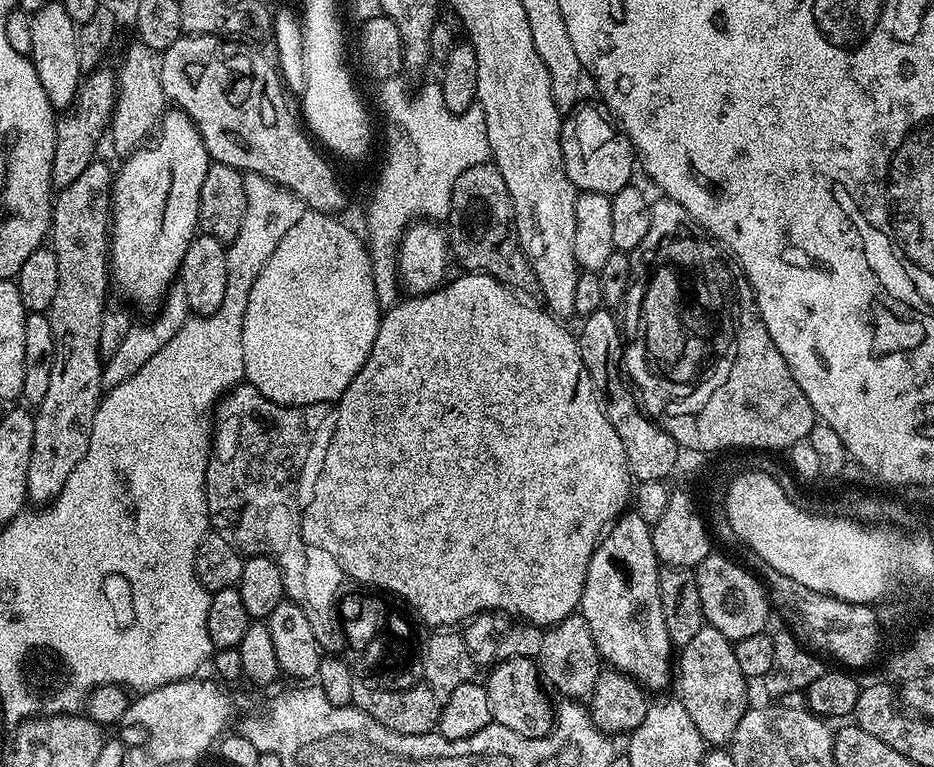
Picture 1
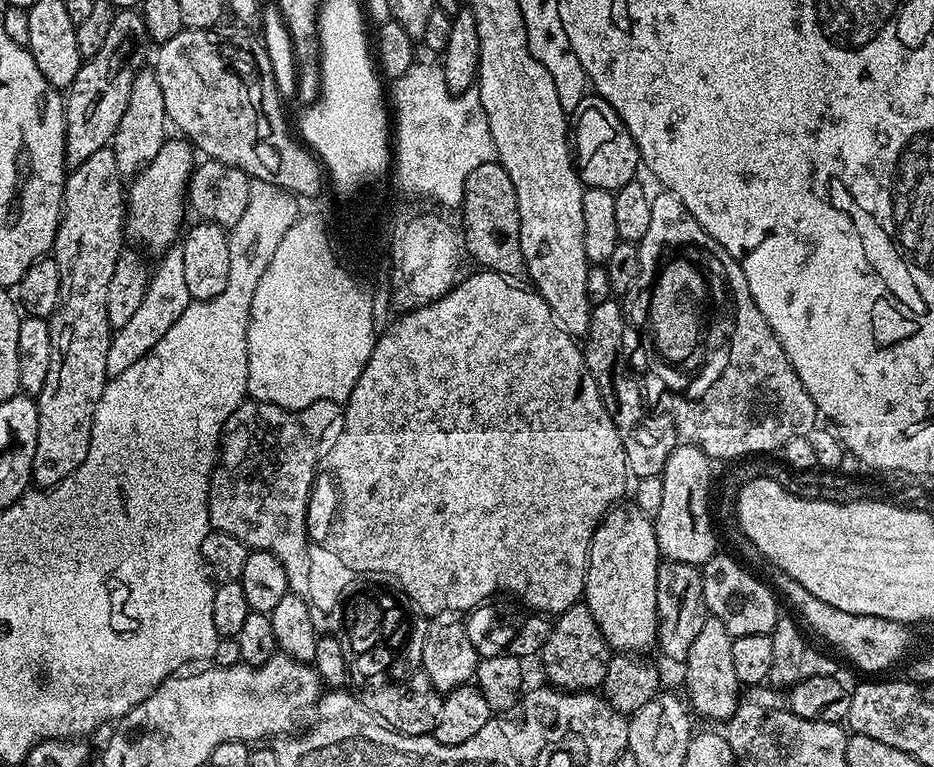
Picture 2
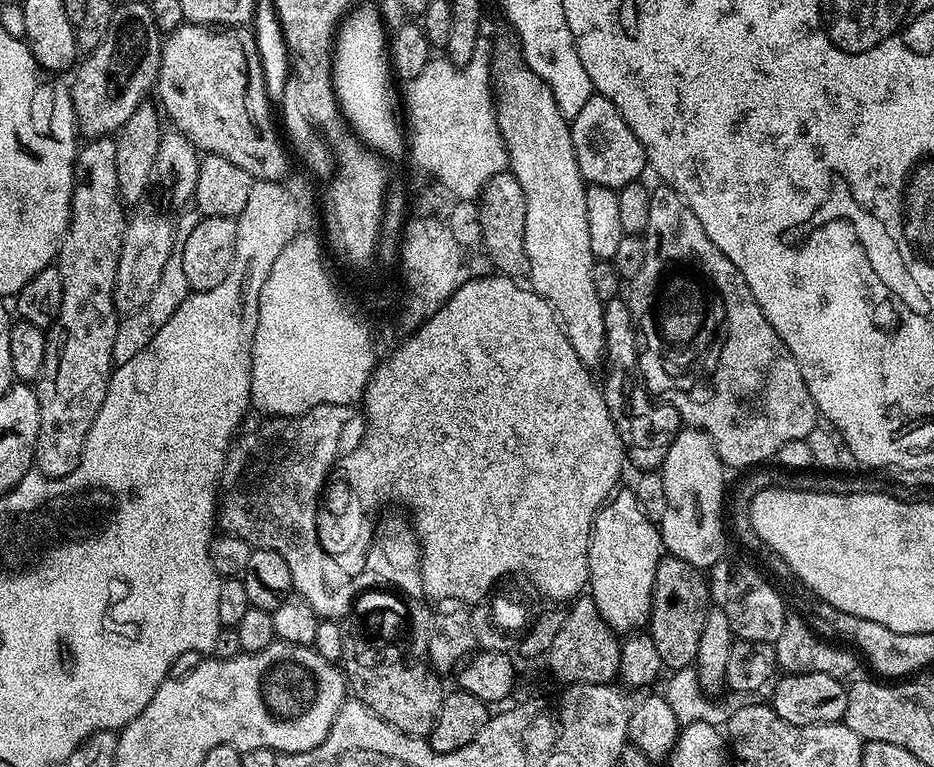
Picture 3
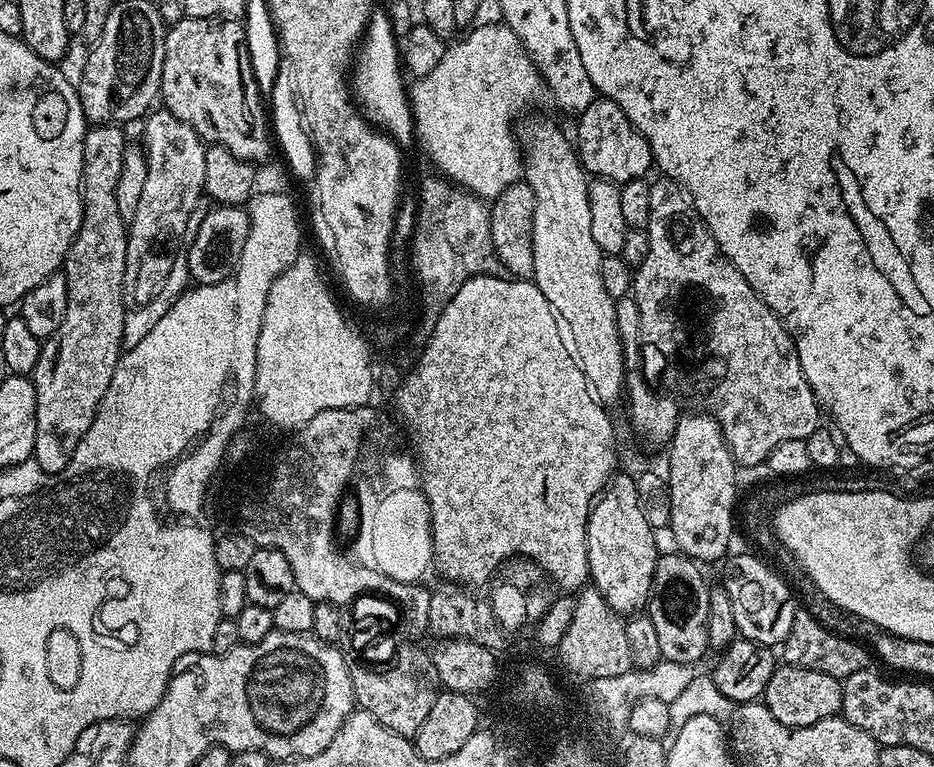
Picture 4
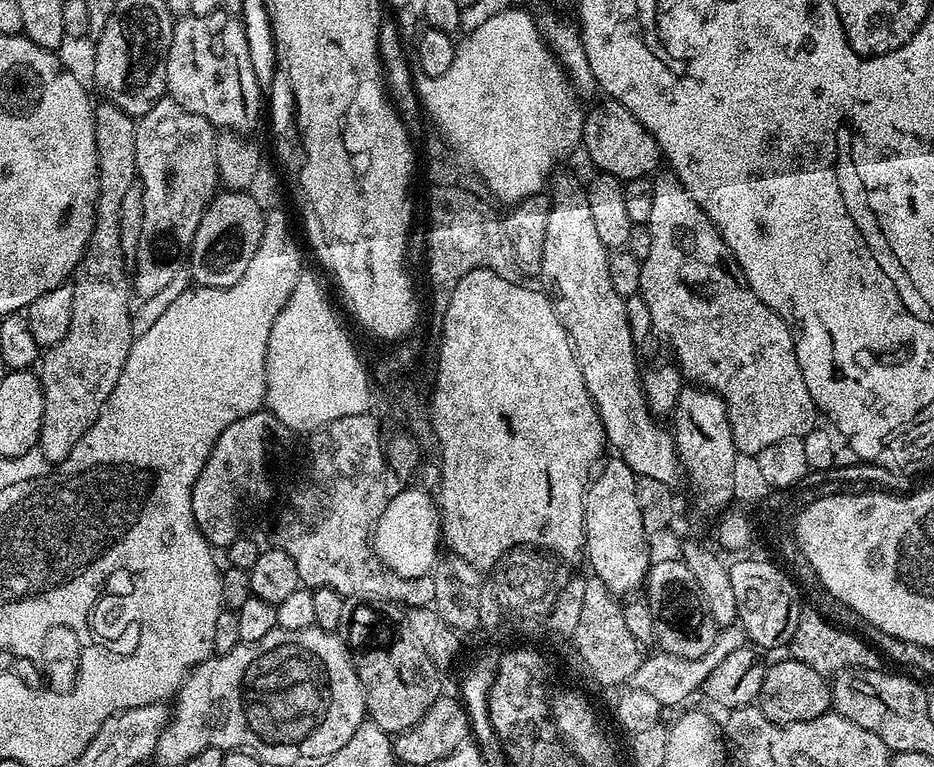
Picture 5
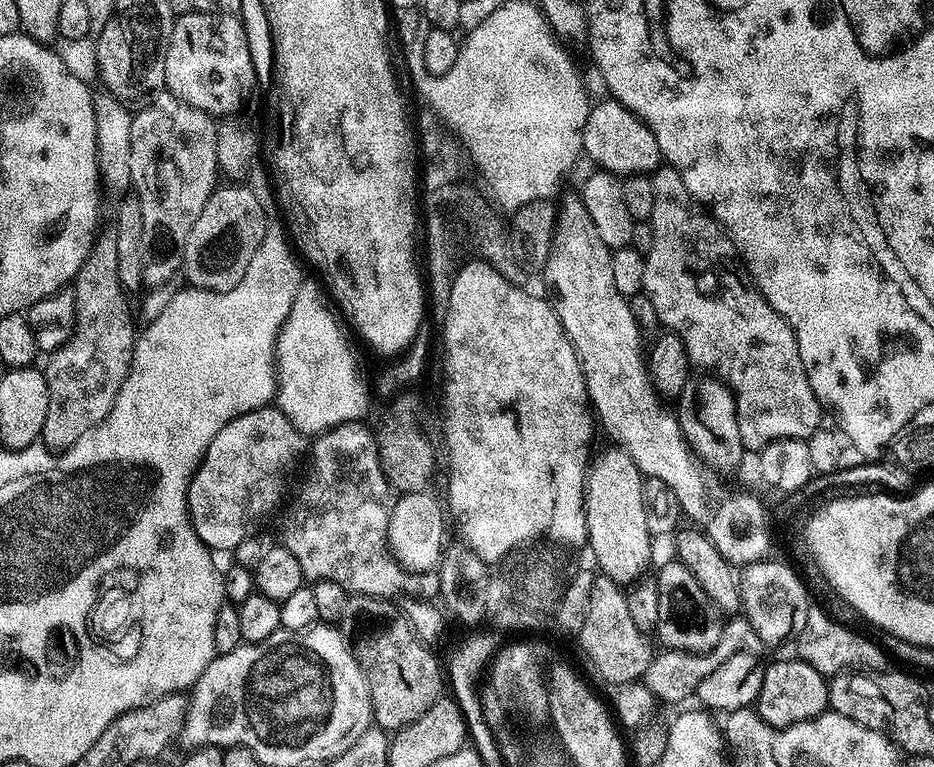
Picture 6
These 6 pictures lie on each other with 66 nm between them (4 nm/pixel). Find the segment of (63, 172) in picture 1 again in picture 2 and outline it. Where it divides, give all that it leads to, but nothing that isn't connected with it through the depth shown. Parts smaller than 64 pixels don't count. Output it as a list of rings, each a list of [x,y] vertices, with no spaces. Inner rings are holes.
[[[136,10],[117,11],[114,22],[110,22],[110,34],[106,34],[106,42],[102,42],[102,50],[98,54],[87,57],[81,63],[78,74],[72,85],[66,90],[64,102],[64,121],[66,122],[66,142],[64,143],[64,163],[69,169],[82,166],[90,154],[109,147],[118,130],[118,122],[122,122],[122,114],[126,114],[130,102],[130,86],[134,86],[136,73],[145,67],[144,59],[149,59],[150,41],[143,15]]]

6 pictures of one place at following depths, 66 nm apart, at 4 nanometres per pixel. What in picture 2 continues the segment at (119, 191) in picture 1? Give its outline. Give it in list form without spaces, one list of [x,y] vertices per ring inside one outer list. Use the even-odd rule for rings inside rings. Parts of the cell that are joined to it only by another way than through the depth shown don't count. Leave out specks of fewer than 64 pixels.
[[[183,138],[165,139],[162,150],[154,154],[151,162],[127,185],[126,188],[126,232],[141,244],[141,249],[149,248],[156,254],[163,254],[177,243],[181,235],[180,223],[186,212],[188,179],[194,167],[194,149]]]

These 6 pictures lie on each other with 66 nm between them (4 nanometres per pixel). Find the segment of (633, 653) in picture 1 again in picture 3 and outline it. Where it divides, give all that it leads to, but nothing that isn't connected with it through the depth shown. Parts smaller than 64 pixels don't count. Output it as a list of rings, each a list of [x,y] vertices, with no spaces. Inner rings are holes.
[[[617,491],[604,501],[588,539],[588,582],[598,614],[617,634],[643,629],[652,613],[652,587],[662,555],[659,527],[641,508],[635,491]]]

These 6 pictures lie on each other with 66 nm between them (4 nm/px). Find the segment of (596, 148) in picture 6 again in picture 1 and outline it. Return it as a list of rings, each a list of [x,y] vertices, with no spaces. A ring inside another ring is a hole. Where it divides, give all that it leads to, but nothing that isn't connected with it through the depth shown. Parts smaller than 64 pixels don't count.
[[[596,102],[596,104],[577,103],[576,107],[563,117],[560,126],[560,141],[562,142],[564,169],[570,182],[580,192],[597,192],[612,197],[615,192],[633,183],[634,153],[632,143],[624,133],[624,129],[616,123],[616,117],[612,115],[612,111],[603,102]]]

